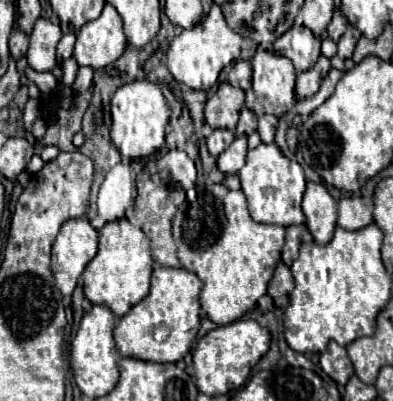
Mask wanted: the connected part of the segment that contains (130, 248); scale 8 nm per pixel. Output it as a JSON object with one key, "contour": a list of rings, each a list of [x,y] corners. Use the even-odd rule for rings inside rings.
{"contour":[[[127,219],[111,221],[99,231],[99,251],[83,271],[85,297],[93,305],[109,307],[117,317],[123,317],[133,305],[137,305],[149,293],[151,271],[153,259],[147,235],[139,227],[131,225]]]}

